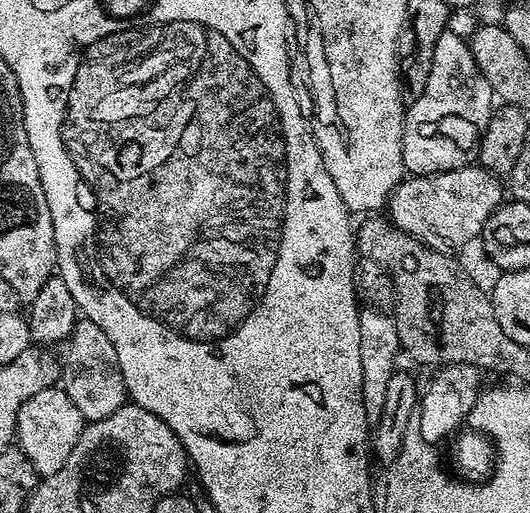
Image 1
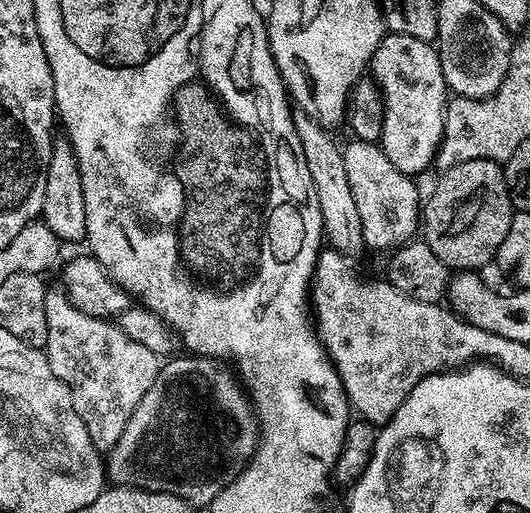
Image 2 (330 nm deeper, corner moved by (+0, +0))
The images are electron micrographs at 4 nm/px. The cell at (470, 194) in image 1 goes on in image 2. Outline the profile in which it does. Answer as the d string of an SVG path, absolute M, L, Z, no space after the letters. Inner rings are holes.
M353 139L352 144L344 144L342 151L346 164L346 178L350 180L350 191L354 194L354 202L358 205L358 216L362 218L362 236L365 249L388 248L395 250L402 244L409 243L417 235L422 224L422 192L416 189L417 181L402 170L398 170L386 158L384 149L379 143L367 144Z

